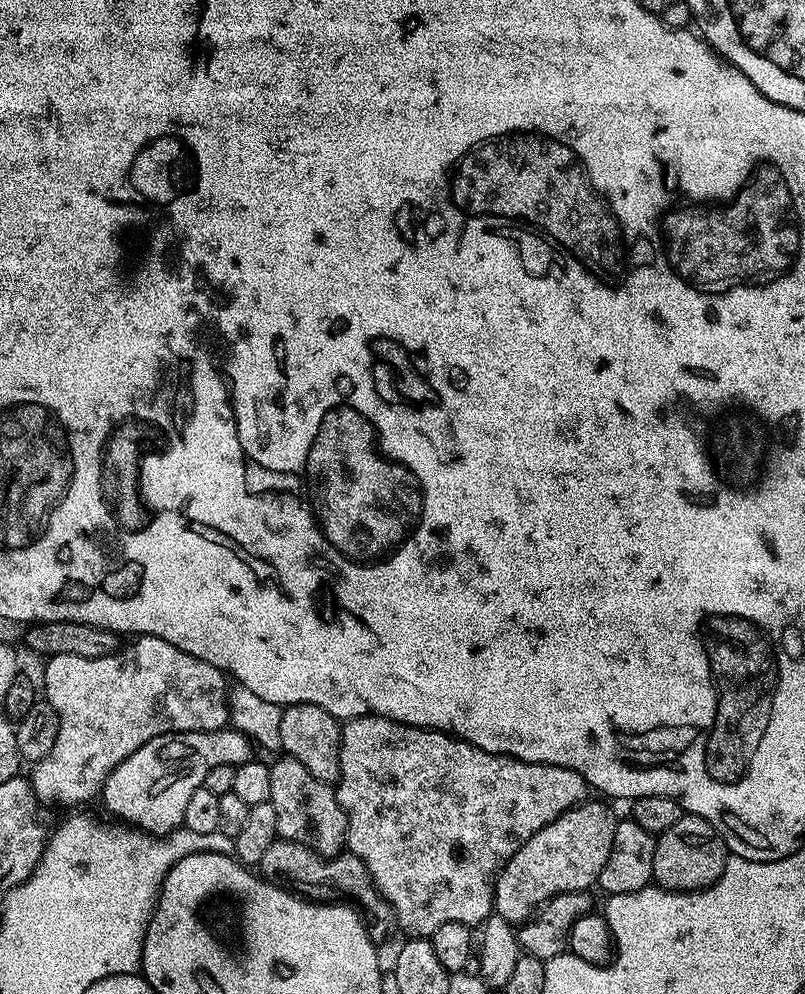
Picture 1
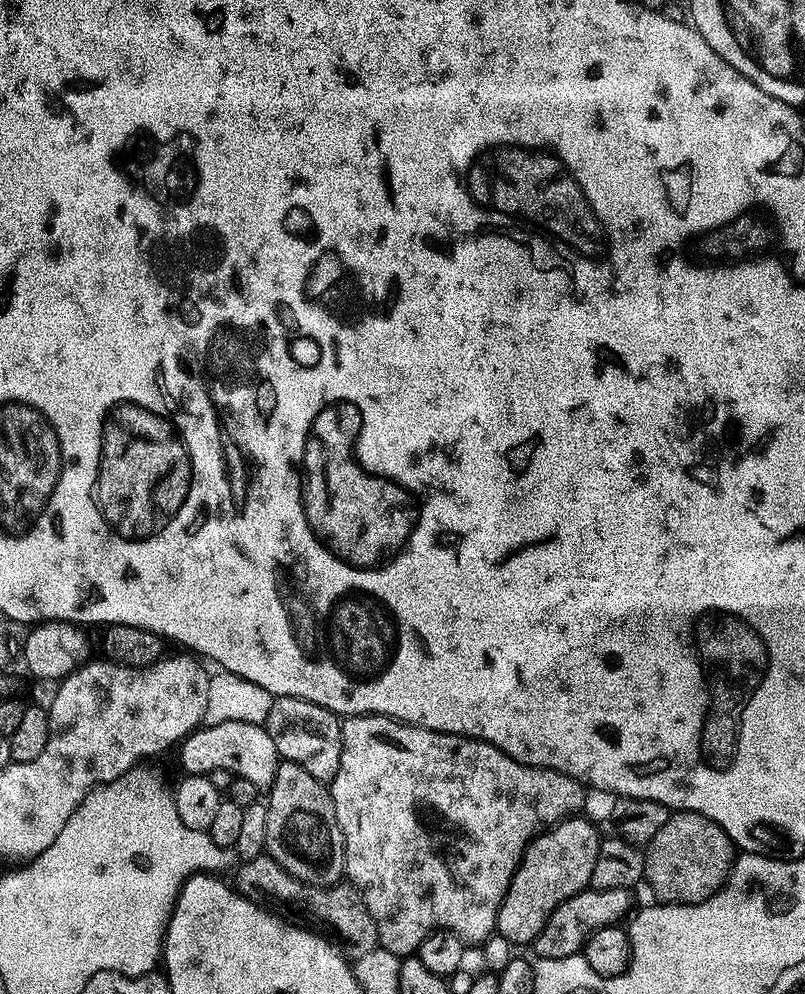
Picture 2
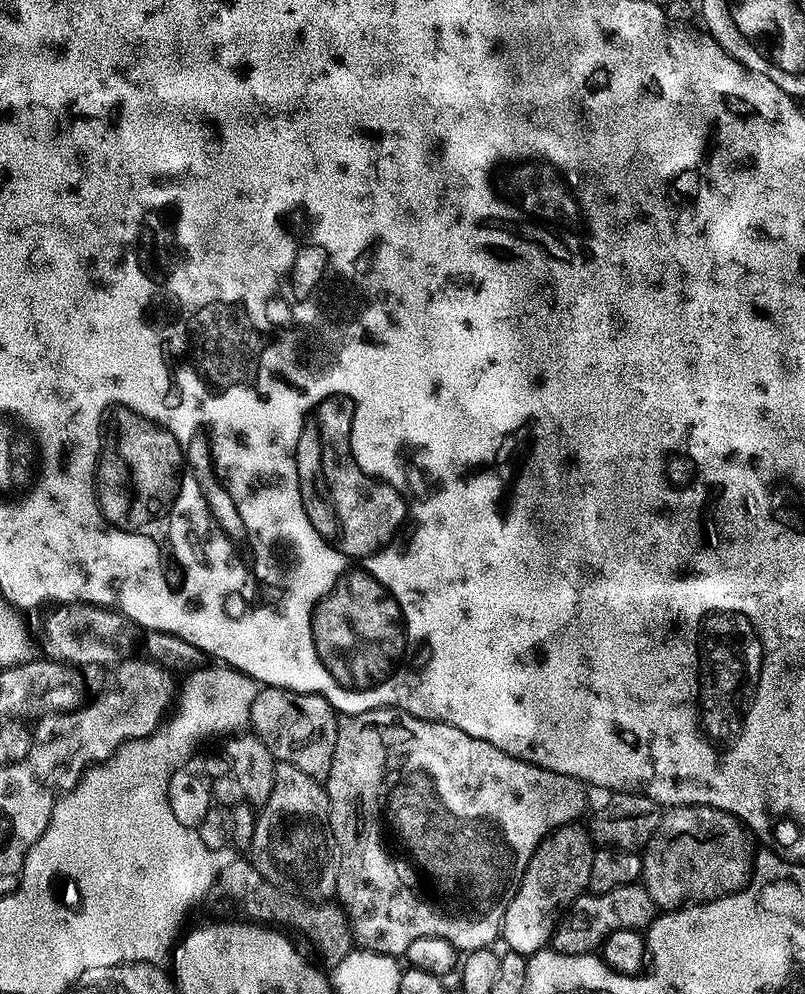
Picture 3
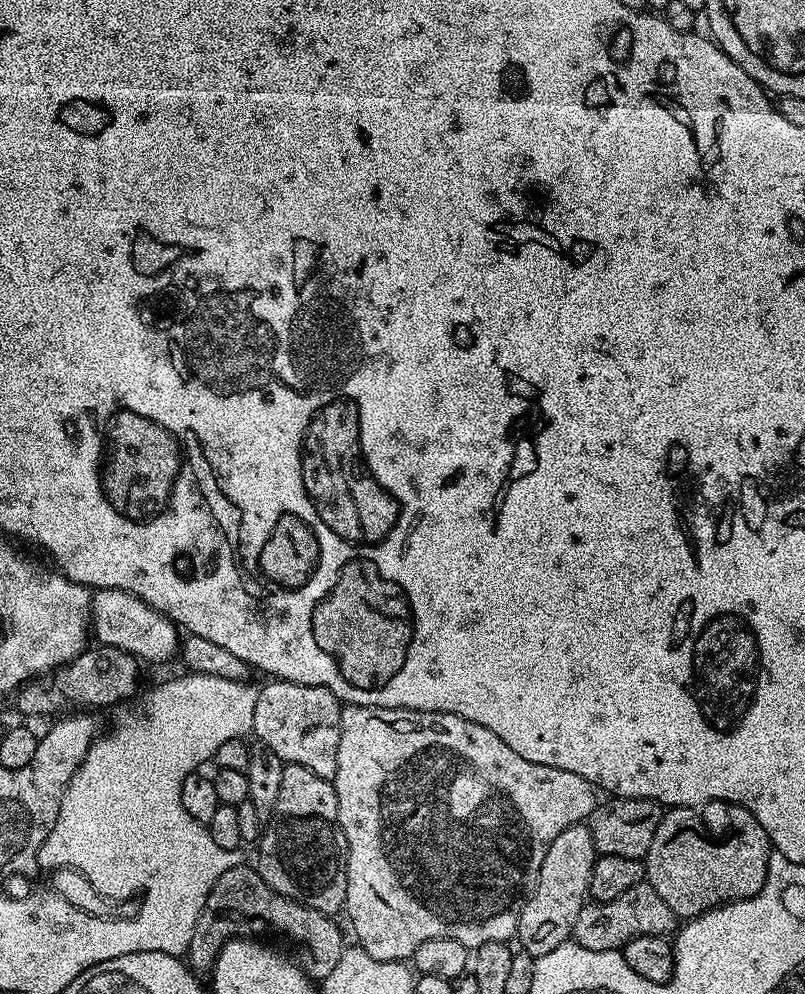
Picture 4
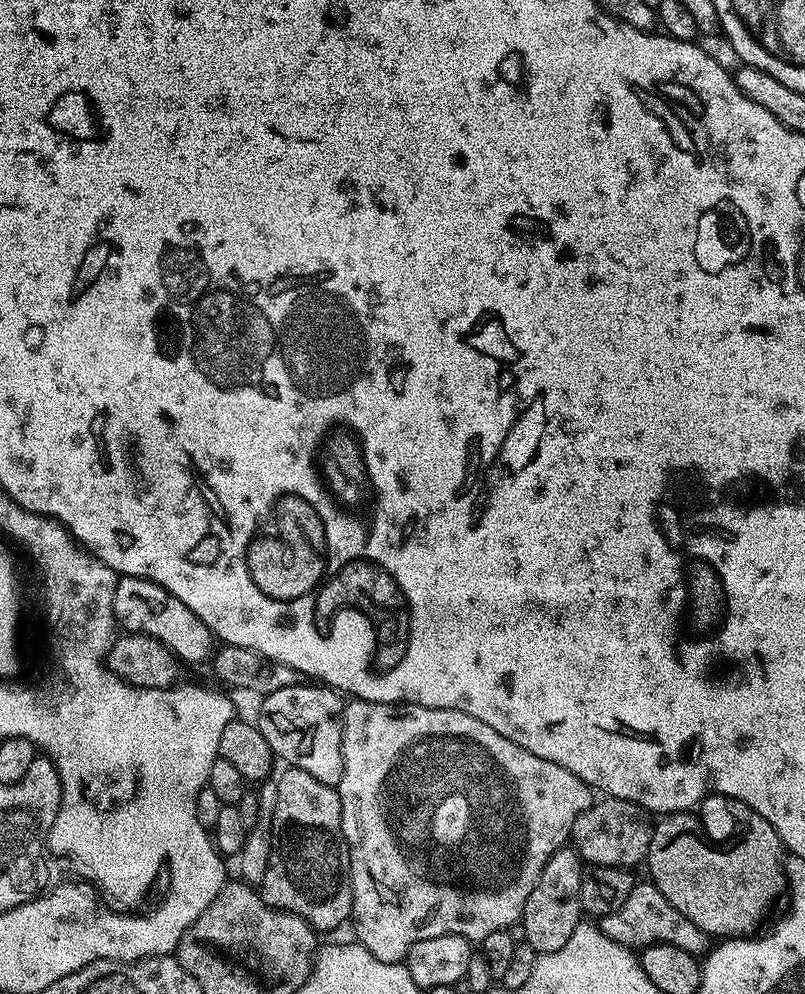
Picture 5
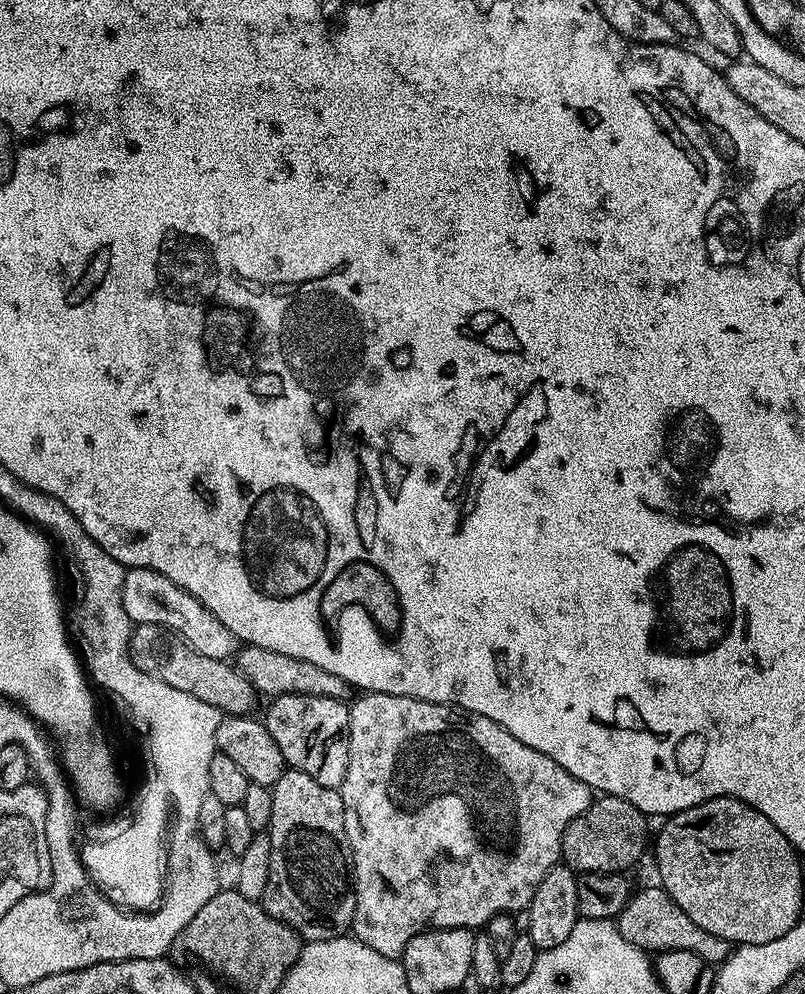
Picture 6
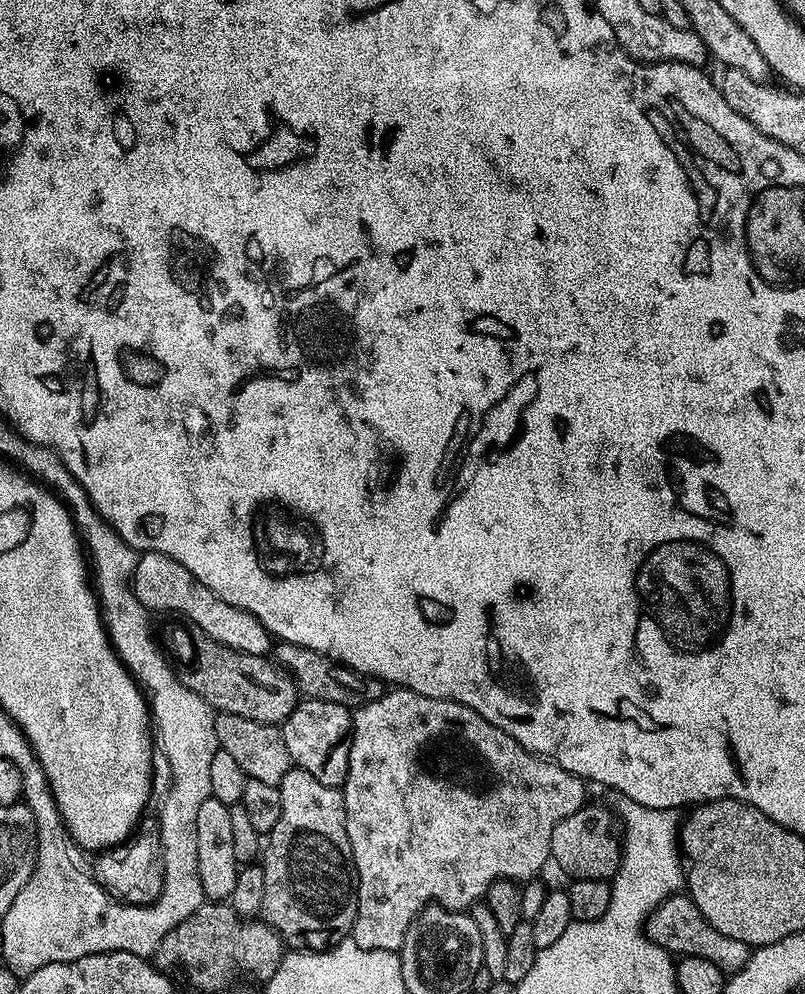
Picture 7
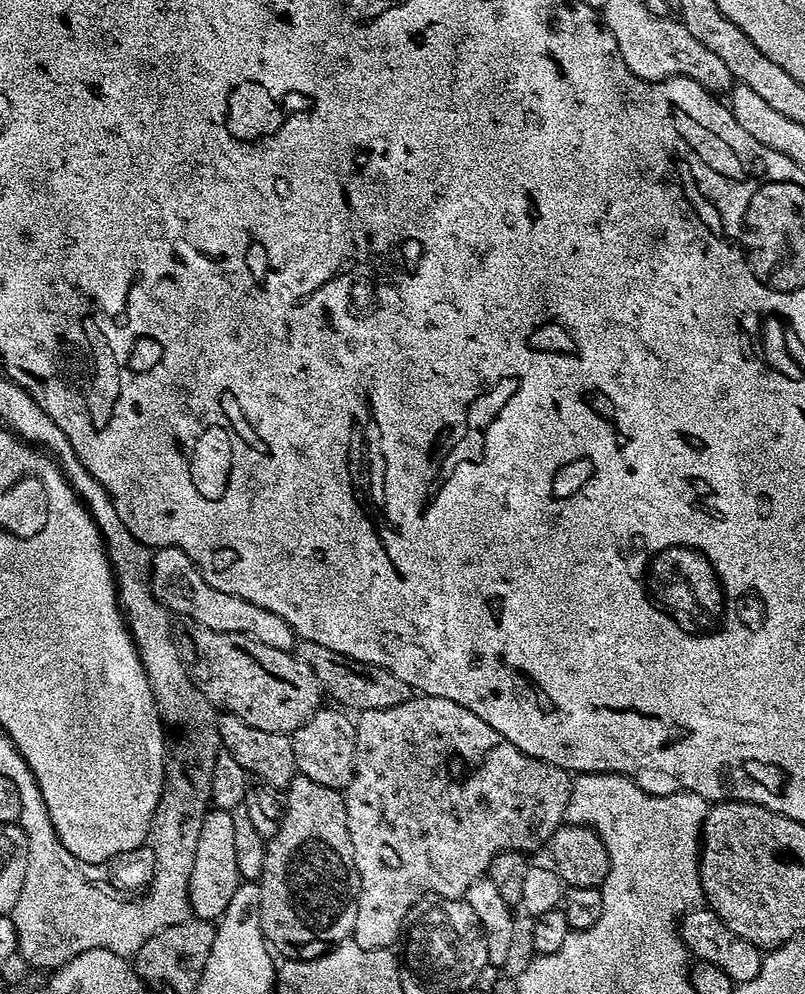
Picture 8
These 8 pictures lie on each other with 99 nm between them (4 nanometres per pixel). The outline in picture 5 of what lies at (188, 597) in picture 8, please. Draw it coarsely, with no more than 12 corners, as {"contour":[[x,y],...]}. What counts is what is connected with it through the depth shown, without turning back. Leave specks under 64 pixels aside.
{"contour":[[137,576],[114,590],[117,625],[177,661],[207,661],[209,628],[174,594]]}

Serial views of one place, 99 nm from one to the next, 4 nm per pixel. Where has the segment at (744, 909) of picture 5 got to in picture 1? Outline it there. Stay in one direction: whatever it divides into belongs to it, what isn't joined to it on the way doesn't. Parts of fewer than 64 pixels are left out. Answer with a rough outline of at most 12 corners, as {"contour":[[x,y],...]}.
{"contour":[[684,814],[656,836],[652,879],[702,892],[729,855],[710,821]]}

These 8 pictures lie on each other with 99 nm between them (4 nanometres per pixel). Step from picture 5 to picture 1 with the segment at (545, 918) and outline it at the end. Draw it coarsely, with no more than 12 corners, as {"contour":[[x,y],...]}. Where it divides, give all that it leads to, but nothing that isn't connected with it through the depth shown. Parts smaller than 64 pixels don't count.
{"contour":[[585,802],[497,874],[495,915],[519,926],[591,889],[617,819]]}

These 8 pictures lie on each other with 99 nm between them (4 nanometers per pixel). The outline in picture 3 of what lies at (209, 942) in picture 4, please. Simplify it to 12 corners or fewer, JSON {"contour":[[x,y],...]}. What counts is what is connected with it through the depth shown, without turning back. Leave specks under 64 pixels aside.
{"contour":[[251,859],[219,890],[249,921],[297,928],[336,965],[354,950],[350,918],[262,875]]}

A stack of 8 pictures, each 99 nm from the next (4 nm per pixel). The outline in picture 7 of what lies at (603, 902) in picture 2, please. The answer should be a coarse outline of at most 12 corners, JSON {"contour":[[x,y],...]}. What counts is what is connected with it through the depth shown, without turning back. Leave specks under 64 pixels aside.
{"contour":[[686,894],[648,915],[646,935],[673,957],[741,972],[753,949],[714,930]]}

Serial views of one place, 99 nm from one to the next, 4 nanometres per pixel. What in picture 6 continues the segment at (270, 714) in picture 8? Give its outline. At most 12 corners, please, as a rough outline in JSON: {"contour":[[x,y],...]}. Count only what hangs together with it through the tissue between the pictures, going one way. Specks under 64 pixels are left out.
{"contour":[[157,624],[135,625],[138,670],[222,714],[251,713],[256,689]]}

